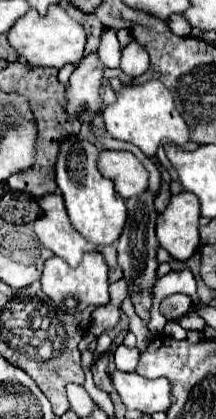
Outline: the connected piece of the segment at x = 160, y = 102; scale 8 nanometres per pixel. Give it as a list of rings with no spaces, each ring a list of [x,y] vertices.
[[[149,80],[145,84],[129,84],[129,86],[123,84],[117,94],[117,100],[109,104],[101,116],[105,120],[107,132],[113,138],[133,142],[147,156],[155,156],[159,142],[163,140],[171,140],[177,146],[183,146],[189,142],[189,128],[185,120],[179,116],[179,112],[175,110],[171,92],[167,92],[167,88],[159,84],[159,80]]]

